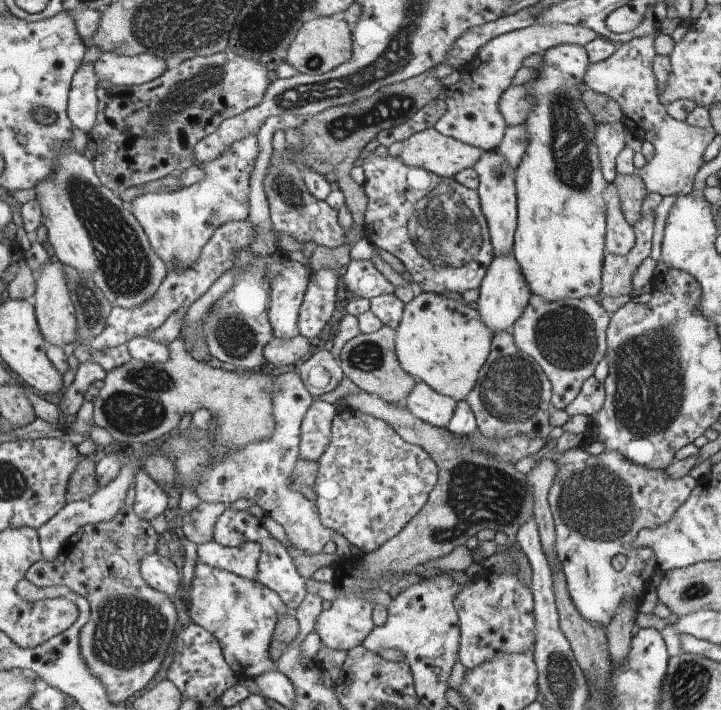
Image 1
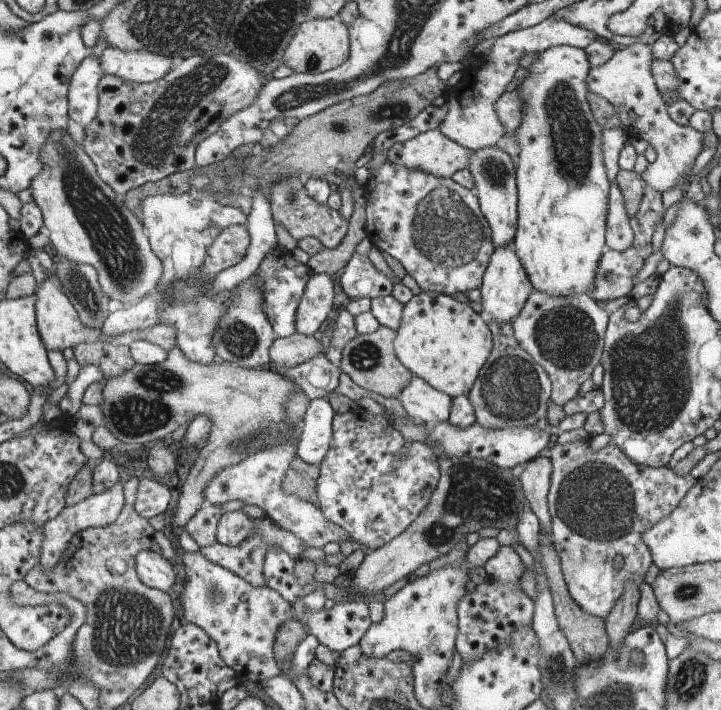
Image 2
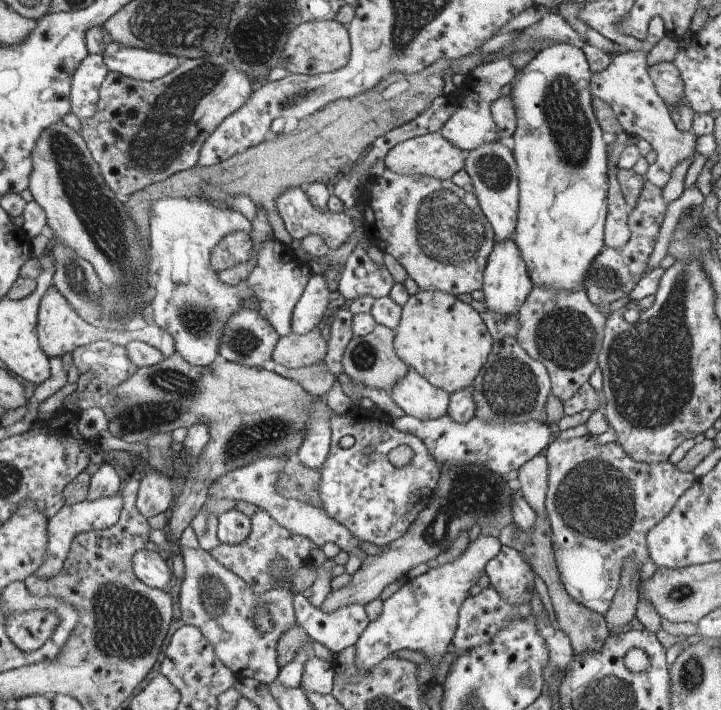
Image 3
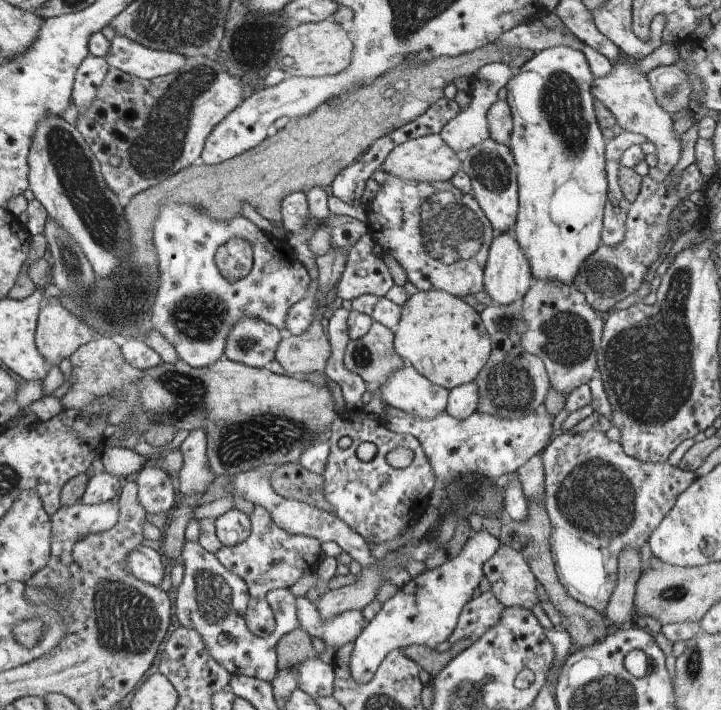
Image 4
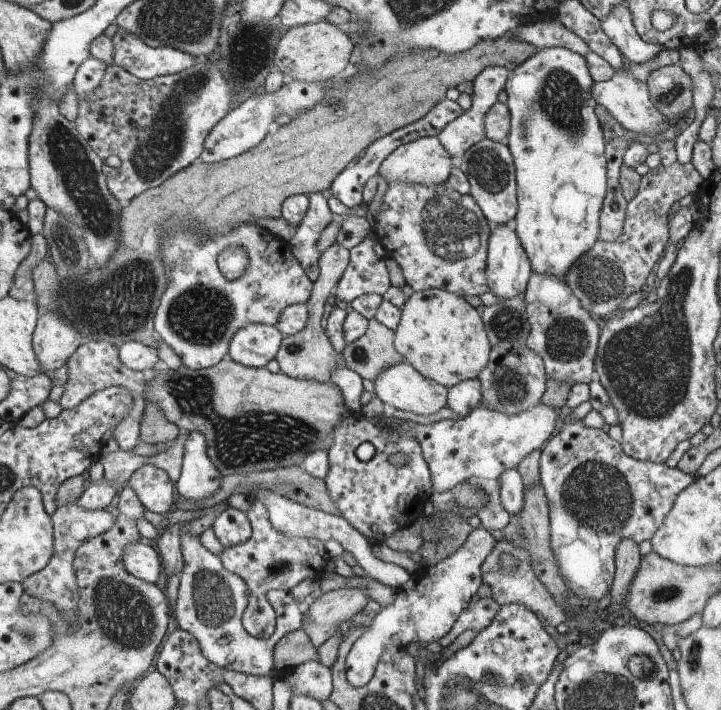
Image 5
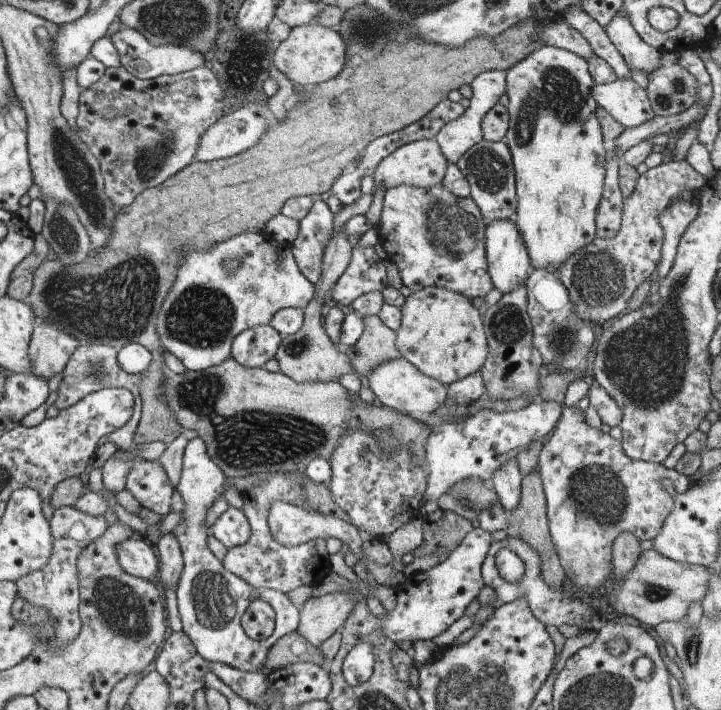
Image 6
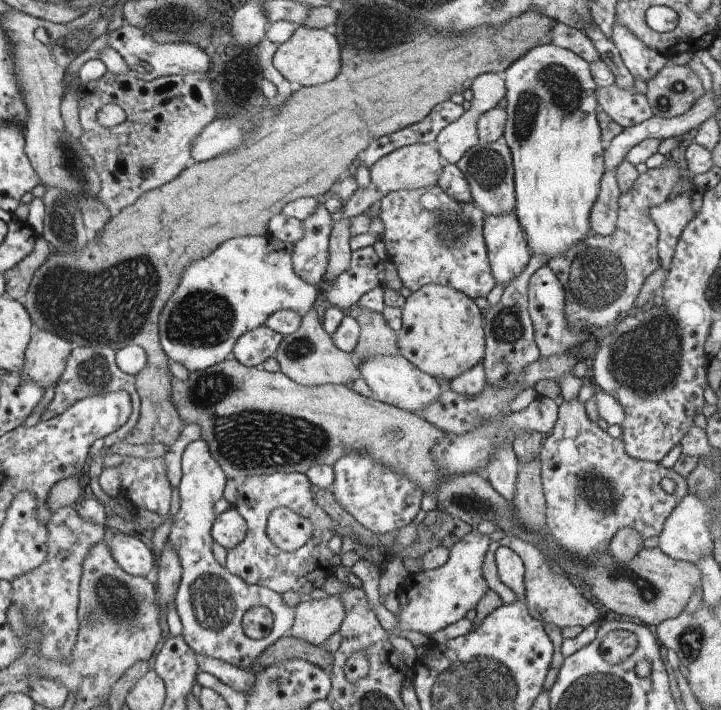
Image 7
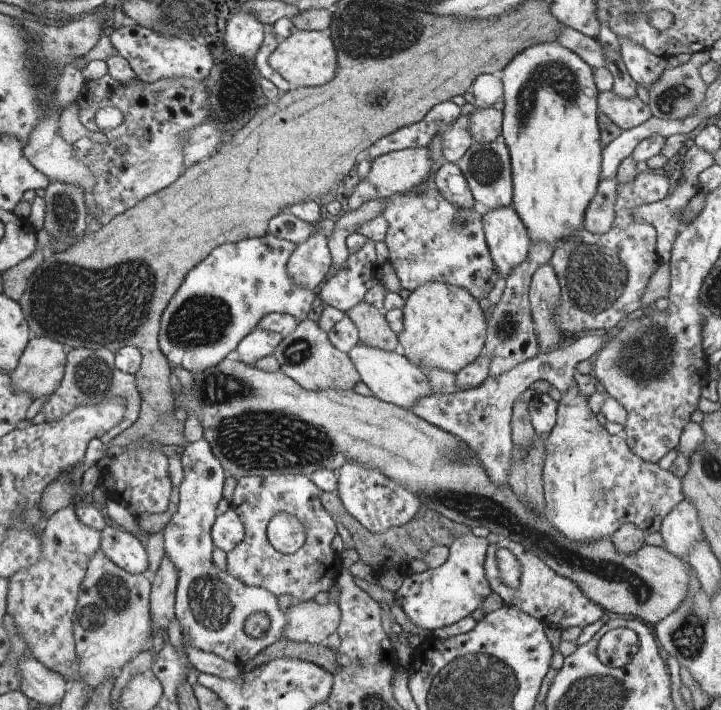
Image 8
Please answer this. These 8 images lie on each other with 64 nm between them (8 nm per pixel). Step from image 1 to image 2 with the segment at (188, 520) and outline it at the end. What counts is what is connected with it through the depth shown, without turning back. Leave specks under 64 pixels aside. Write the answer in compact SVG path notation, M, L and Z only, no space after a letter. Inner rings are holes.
M204 503L184 526L185 530L201 548L212 546L217 542L217 524L222 515L220 505Z

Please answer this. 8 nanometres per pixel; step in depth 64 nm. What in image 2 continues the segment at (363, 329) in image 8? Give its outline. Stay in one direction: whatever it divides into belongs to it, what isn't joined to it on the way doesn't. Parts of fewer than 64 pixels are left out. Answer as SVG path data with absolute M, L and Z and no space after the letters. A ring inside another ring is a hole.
M380 325L373 333L356 335L343 348L341 358L341 372L345 372L350 378L372 392L386 397L396 397L400 391L410 383L411 370L406 368L395 352L395 338L398 332L395 329Z

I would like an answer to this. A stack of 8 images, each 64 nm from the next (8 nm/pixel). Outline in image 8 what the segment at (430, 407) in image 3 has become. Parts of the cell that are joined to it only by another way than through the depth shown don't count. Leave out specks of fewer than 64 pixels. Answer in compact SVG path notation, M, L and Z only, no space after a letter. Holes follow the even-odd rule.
M356 344L349 356L358 370L362 382L374 393L374 397L400 408L411 409L420 398L432 394L432 386L423 370L408 360L401 351L384 351L370 348L366 344Z

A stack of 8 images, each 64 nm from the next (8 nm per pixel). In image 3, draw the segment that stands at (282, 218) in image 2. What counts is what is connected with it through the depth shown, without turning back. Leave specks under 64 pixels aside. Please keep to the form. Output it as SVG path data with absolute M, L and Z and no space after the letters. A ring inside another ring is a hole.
M292 187L283 192L277 200L279 215L283 218L285 229L293 239L303 239L311 234L322 235L325 243L332 249L339 249L356 234L356 224L346 213L335 213L330 210L322 212L312 203L310 197L300 187Z

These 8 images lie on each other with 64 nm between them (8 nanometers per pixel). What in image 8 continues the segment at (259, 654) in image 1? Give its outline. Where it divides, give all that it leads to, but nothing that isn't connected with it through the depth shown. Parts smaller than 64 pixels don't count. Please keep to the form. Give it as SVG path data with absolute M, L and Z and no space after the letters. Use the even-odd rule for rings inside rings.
M205 439L189 443L185 448L181 456L184 479L180 484L180 504L164 530L165 556L170 556L178 568L175 618L183 629L184 643L233 664L244 664L283 636L288 618L272 592L246 585L214 564L215 544L214 538L210 538L210 528L217 520L216 506L222 500L226 476L223 464ZM256 612L268 614L270 620L266 634L260 638L252 638L246 632L248 616Z

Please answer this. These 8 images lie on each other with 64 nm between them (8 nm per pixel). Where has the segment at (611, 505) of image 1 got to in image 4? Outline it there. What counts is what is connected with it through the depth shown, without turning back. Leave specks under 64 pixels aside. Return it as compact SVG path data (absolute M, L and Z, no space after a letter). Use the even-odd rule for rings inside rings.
M572 428L570 431L564 431L554 440L551 440L544 448L541 454L543 462L543 469L545 474L545 492L544 502L547 512L551 519L551 551L554 553L555 565L558 569L559 579L567 588L567 592L575 597L577 601L589 607L595 608L598 612L604 613L608 601L611 598L612 591L617 583L617 566L618 557L625 546L630 545L634 547L640 554L640 548L645 542L648 542L652 531L658 528L658 525L664 520L664 517L670 512L676 499L684 490L686 490L697 478L697 476L690 471L684 471L680 467L672 466L670 463L645 463L641 460L628 456L623 451L621 444L618 441L609 440L606 433L596 431L594 429L578 431Z

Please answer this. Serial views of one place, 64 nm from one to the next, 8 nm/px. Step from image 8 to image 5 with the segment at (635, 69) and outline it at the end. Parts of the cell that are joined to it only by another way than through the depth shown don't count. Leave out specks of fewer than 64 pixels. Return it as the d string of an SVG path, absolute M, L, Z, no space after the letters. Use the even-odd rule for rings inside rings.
M627 2L616 5L601 22L602 30L622 53L627 64L651 61L661 51L660 45L642 40L634 26Z

